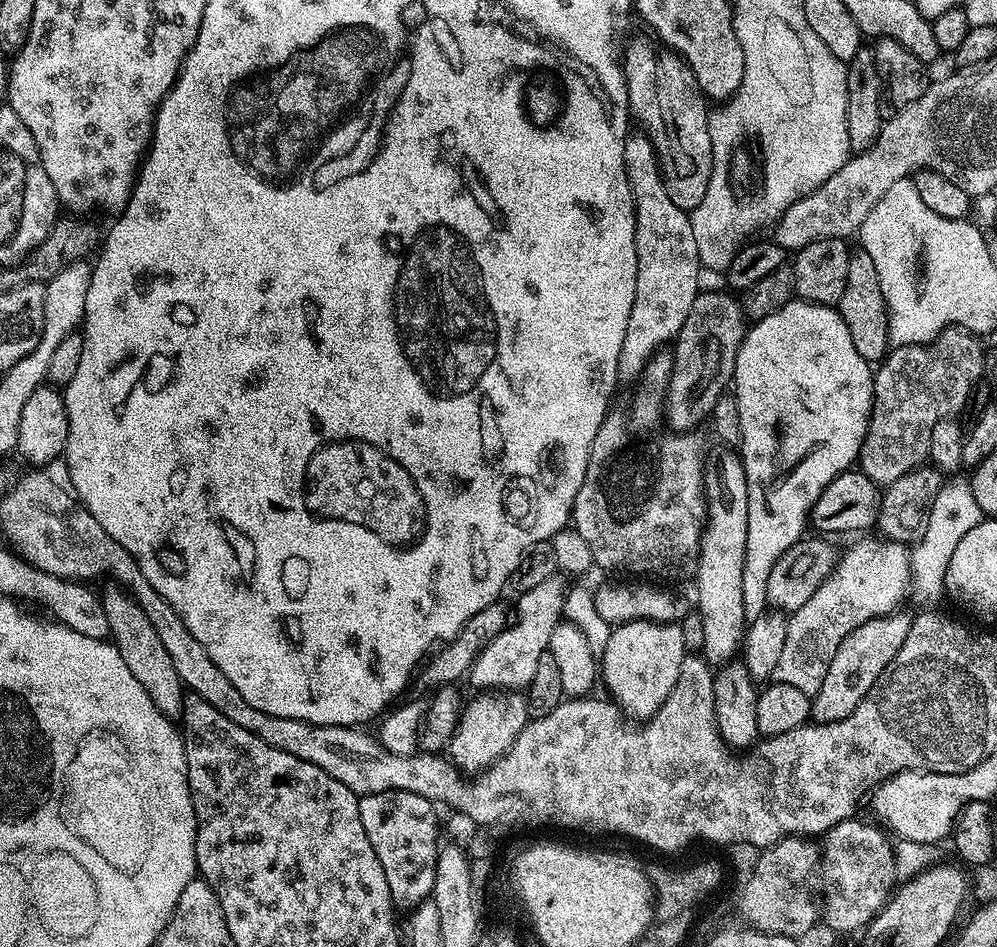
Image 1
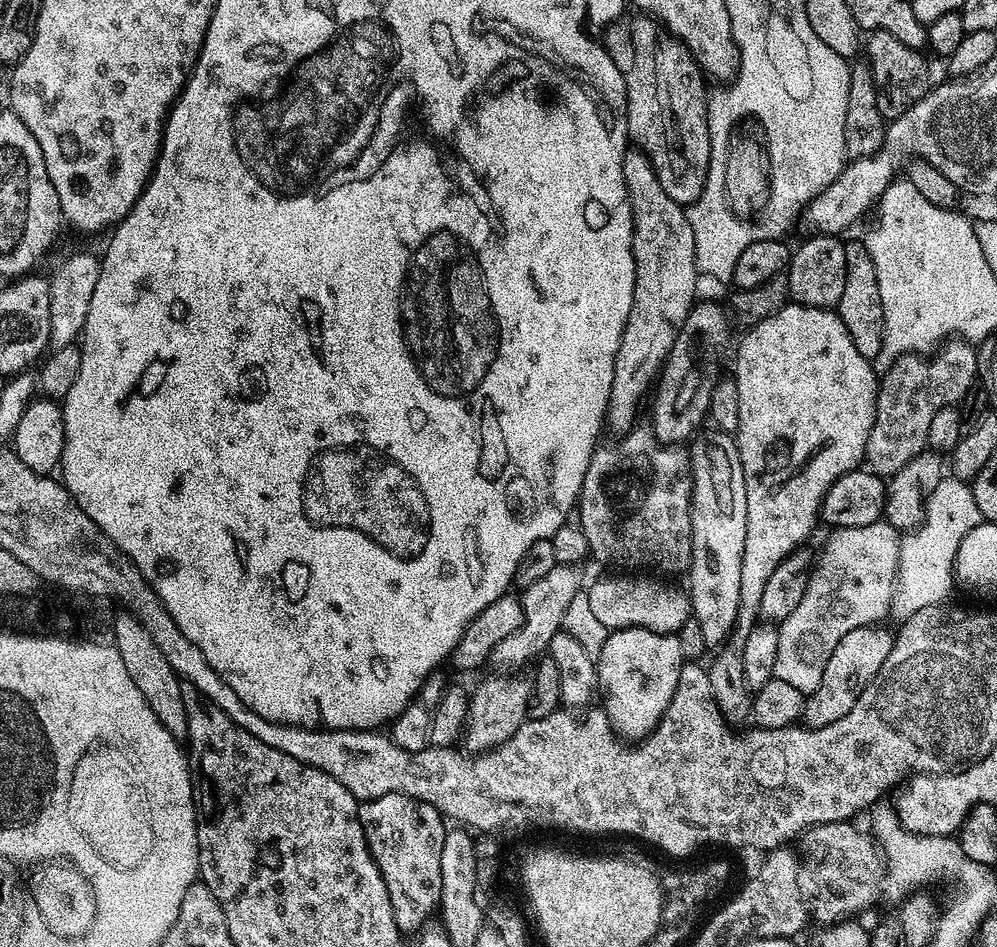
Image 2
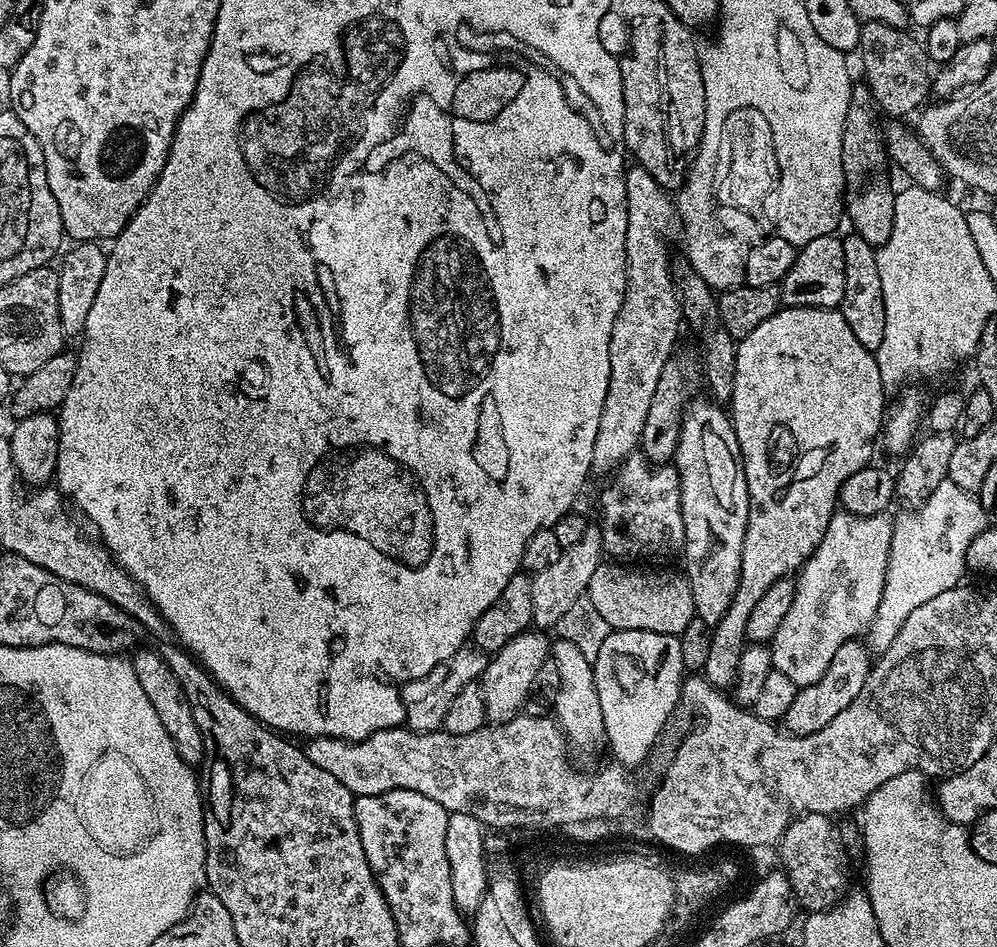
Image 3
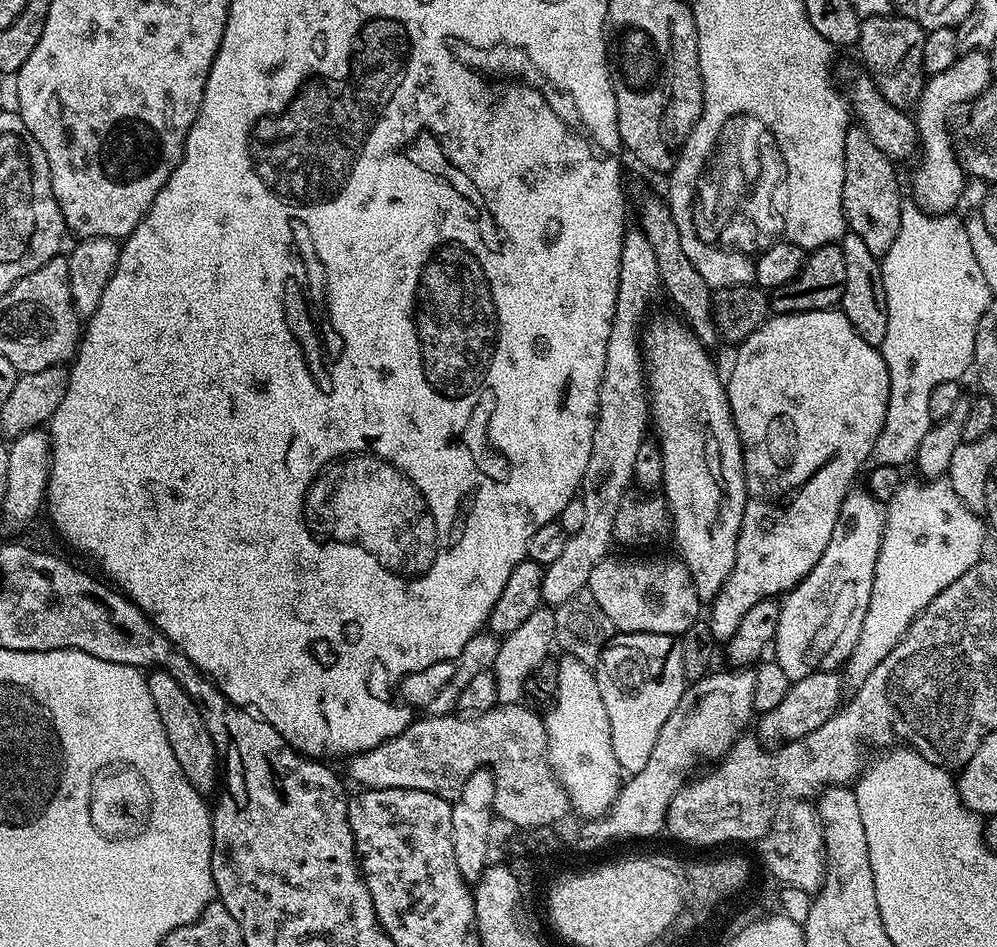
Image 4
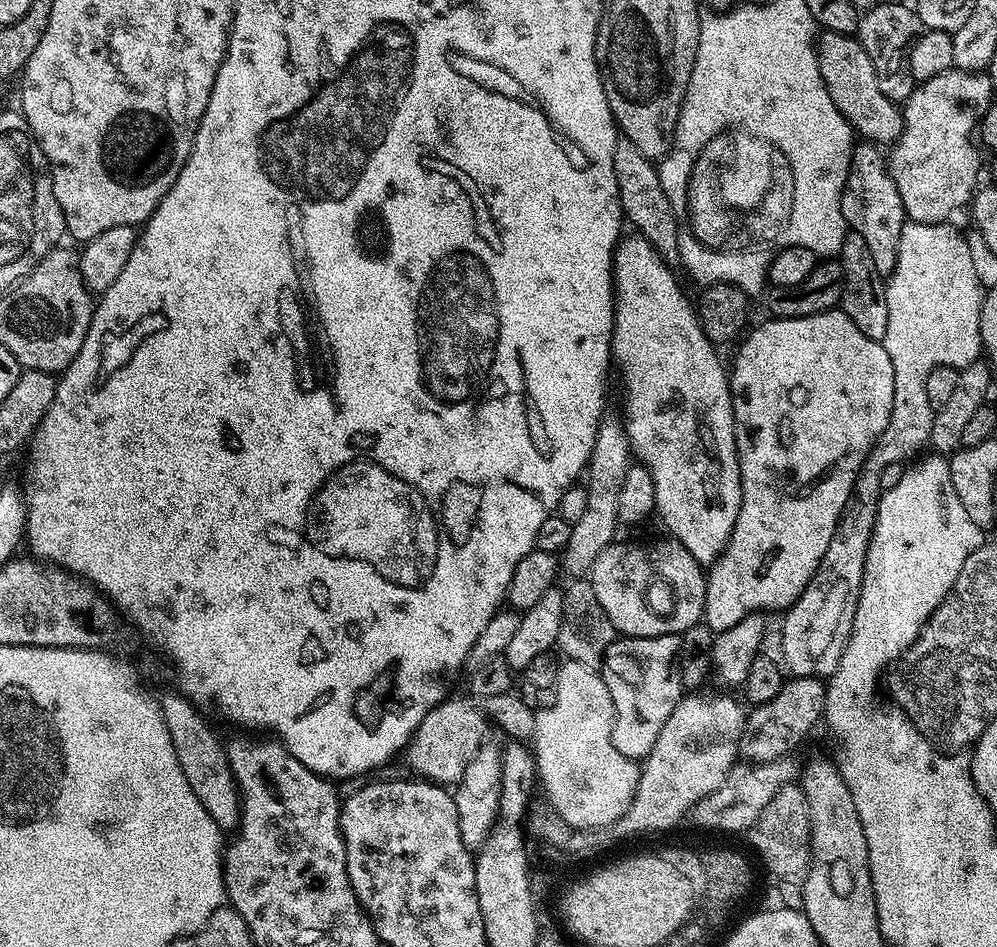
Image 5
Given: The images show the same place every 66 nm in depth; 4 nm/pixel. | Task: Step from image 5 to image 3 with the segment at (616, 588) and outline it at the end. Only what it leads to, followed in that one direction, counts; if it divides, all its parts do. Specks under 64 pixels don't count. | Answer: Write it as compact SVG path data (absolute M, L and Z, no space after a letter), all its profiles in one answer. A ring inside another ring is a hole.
M602 562L596 567L586 595L590 602L594 602L598 614L606 618L609 629L650 630L667 636L679 636L686 626L690 626L696 611L687 575L679 571L655 572L652 568L655 567L629 566L624 562Z

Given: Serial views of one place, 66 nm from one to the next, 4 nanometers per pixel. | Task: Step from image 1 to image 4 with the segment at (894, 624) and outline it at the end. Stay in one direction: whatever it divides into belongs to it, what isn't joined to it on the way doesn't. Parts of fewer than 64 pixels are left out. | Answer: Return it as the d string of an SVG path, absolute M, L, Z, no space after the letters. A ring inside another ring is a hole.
M825 670L806 674L806 678L801 680L791 681L786 690L786 698L782 698L782 702L778 706L774 706L774 710L765 712L759 717L759 739L765 745L779 746L806 738L806 734L814 734L814 730L818 730L818 726L822 726L822 722L826 722L831 716L836 715L842 707L840 695L844 692L845 681L842 676L842 681L840 681L839 675L841 676L839 671Z

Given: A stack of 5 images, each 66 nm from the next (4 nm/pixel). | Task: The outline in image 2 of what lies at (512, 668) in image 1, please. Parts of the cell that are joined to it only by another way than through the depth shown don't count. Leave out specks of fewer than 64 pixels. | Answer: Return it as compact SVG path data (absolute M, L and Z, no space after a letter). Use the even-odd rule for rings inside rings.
M557 563L550 574L538 578L529 588L523 589L522 599L524 602L524 624L510 638L503 642L498 642L496 651L492 653L491 663L495 664L520 664L523 660L531 661L539 657L548 647L548 643L554 638L554 634L561 631L566 606L570 606L570 601L582 590L580 584L579 567L570 564Z

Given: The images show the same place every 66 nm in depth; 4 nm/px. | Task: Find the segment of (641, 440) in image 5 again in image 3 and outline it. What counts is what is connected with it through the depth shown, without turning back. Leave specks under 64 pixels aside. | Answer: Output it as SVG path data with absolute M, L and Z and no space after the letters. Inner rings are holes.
M693 399L683 411L680 436L674 467L680 474L680 493L682 494L682 526L684 527L683 571L688 577L688 585L694 594L695 619L716 625L730 608L734 590L738 586L742 566L742 542L746 538L748 521L748 487L744 477L744 464L740 461L740 447L732 417L721 405L711 399Z

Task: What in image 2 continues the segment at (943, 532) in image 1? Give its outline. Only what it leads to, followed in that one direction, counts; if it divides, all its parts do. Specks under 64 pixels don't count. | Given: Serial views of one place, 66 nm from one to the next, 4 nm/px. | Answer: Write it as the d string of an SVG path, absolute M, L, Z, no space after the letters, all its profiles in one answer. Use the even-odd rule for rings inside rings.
M959 478L940 480L928 499L923 524L900 541L900 570L896 577L896 593L892 596L891 619L903 622L926 606L947 601L954 589L950 566L955 565L958 546L962 546L960 528L968 528L968 520L981 520L978 506L972 501L971 487Z

